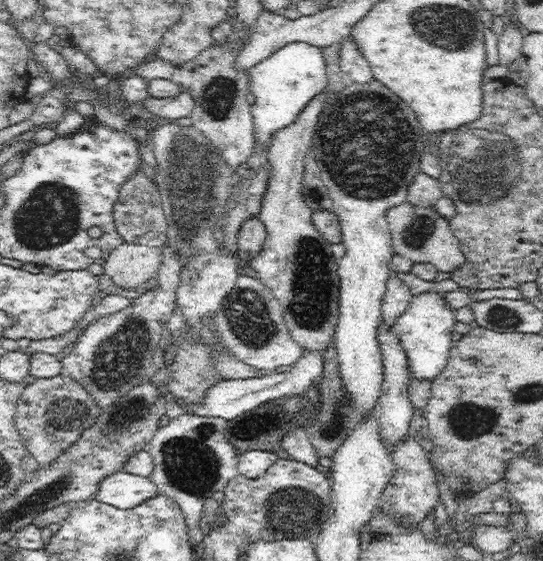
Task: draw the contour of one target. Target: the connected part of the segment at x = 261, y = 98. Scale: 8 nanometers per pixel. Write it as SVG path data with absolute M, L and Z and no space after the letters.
M300 41L284 45L278 52L249 69L248 74L255 145L262 144L266 149L276 131L294 124L304 106L328 85L322 49Z

